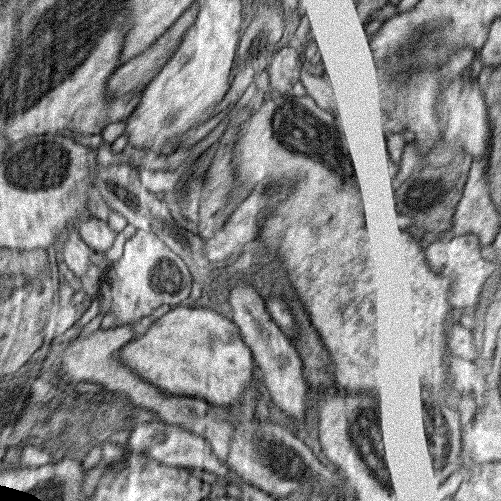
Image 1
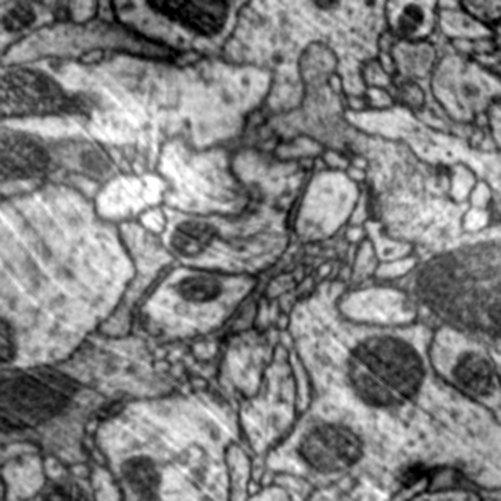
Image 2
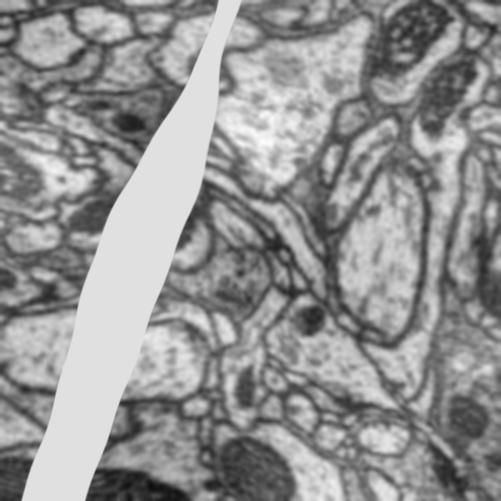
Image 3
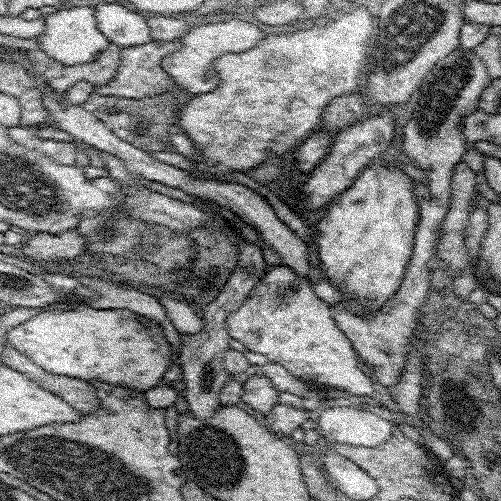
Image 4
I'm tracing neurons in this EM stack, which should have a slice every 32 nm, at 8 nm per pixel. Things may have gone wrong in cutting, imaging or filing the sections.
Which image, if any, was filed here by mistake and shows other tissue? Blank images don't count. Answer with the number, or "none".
2

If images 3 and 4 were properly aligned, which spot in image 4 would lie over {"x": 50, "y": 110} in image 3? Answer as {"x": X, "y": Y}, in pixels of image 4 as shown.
{"x": 70, "y": 115}

